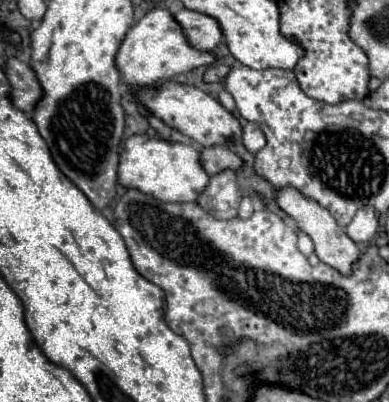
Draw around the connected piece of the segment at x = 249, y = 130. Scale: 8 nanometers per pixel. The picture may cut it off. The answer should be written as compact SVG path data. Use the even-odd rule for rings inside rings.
M245 123L243 125L243 145L251 151L251 153L257 153L265 147L267 139L261 131L261 127L257 123Z

